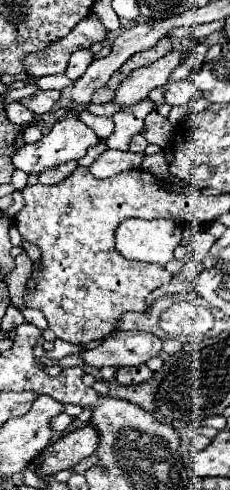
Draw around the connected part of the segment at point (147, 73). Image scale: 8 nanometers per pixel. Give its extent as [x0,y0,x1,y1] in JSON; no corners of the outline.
[90,51,186,117]

